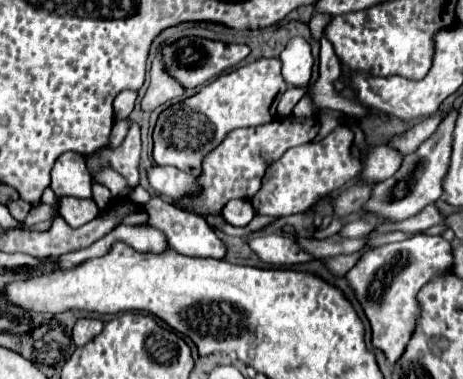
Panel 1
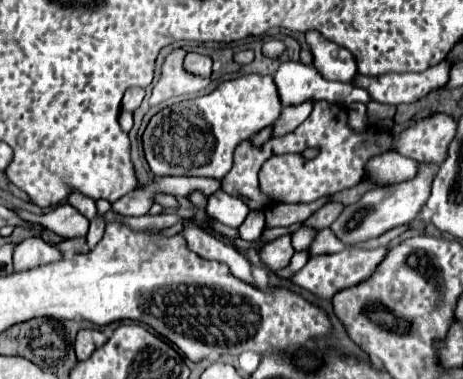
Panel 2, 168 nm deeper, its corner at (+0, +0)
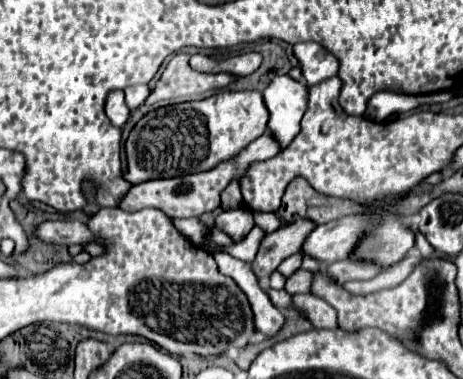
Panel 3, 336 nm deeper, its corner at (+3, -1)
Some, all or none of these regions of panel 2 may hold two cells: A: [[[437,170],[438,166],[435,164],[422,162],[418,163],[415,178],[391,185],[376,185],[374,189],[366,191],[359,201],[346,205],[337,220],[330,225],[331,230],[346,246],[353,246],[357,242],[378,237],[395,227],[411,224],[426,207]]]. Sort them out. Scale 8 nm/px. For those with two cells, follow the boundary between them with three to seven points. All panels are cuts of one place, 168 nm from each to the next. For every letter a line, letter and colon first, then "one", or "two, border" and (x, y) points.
A: one

